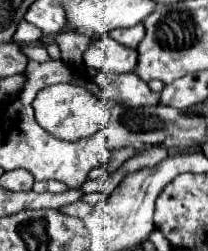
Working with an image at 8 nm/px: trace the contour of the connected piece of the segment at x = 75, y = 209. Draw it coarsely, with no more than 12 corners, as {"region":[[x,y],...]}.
{"region":[[79,200],[57,210],[59,213],[83,219],[92,207]]}

